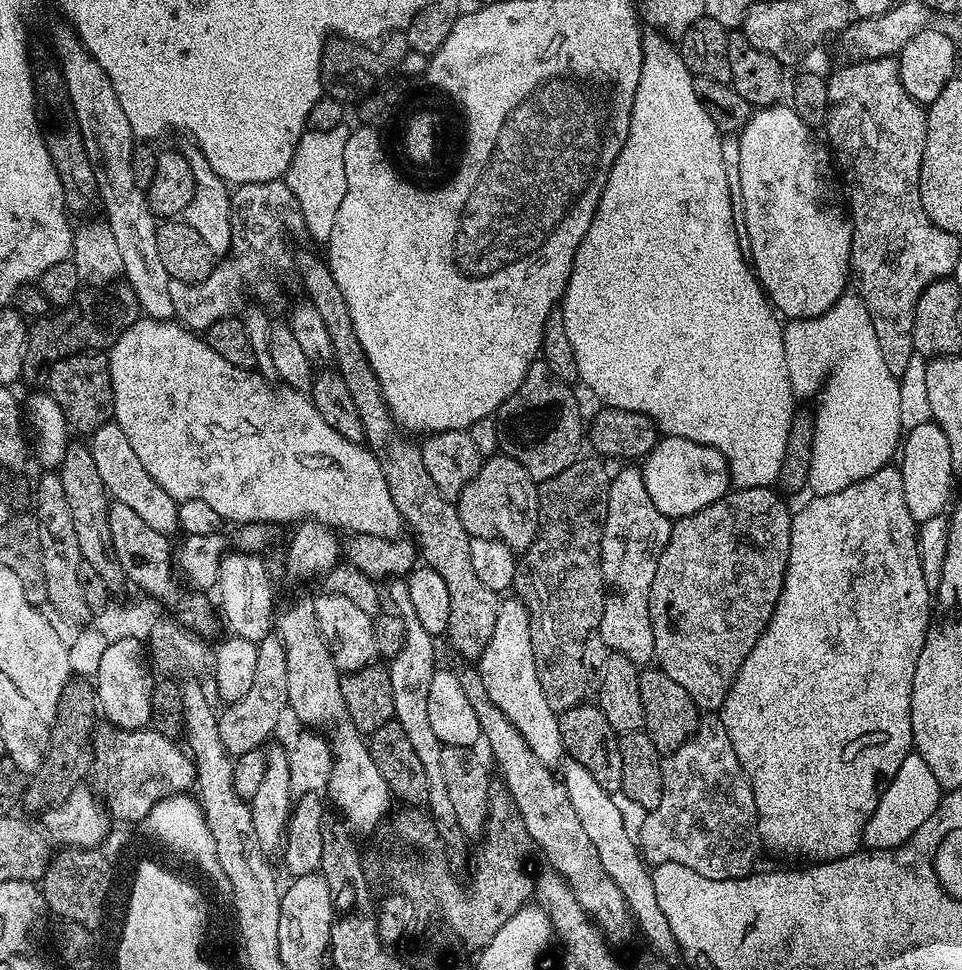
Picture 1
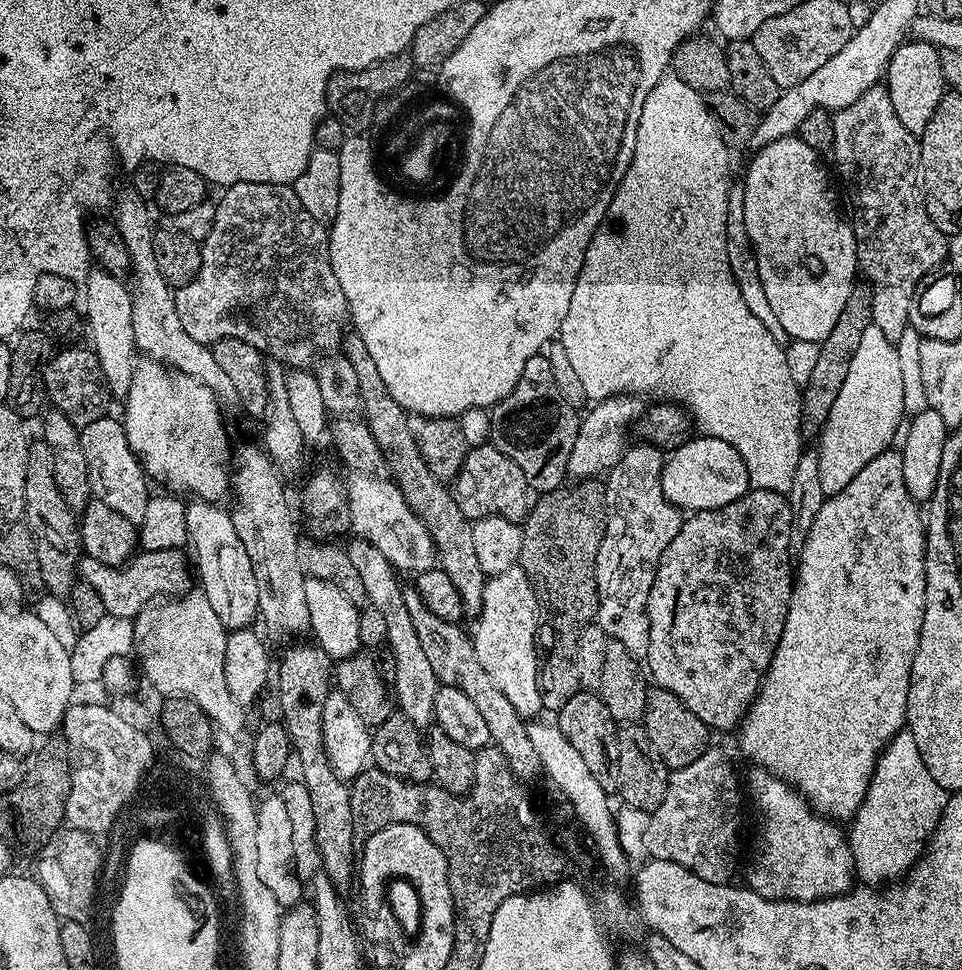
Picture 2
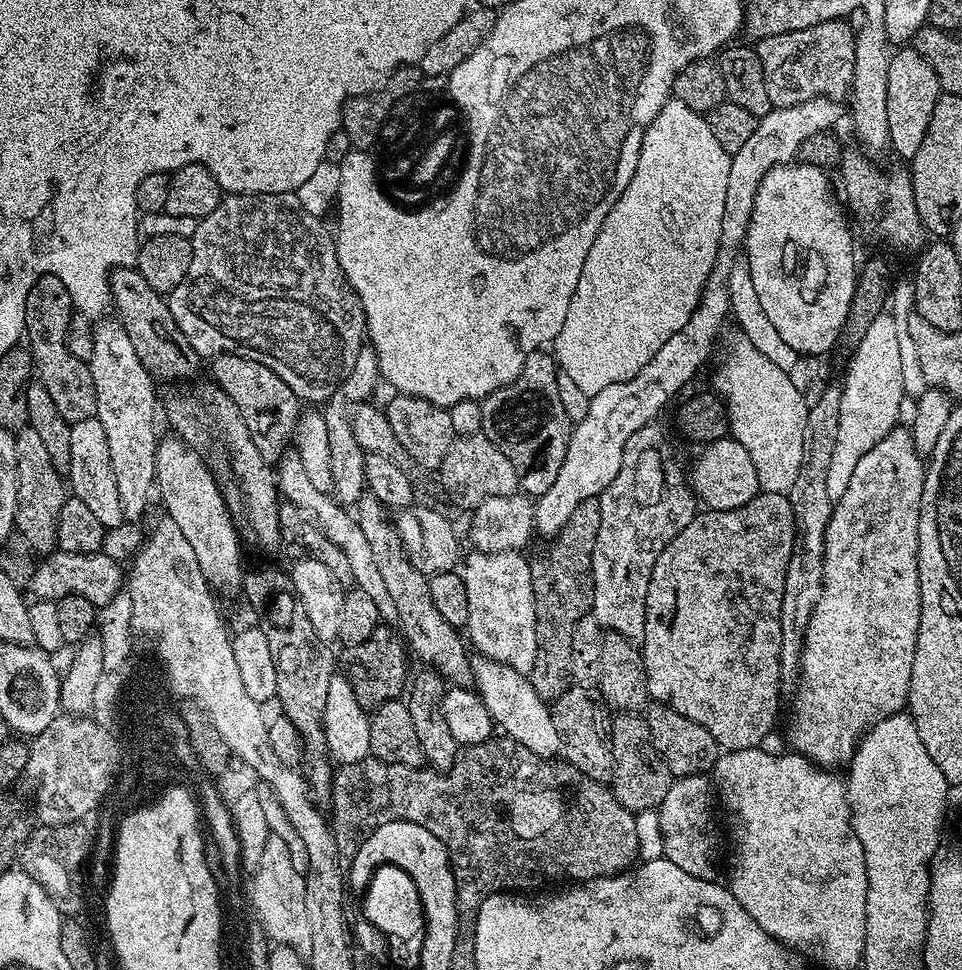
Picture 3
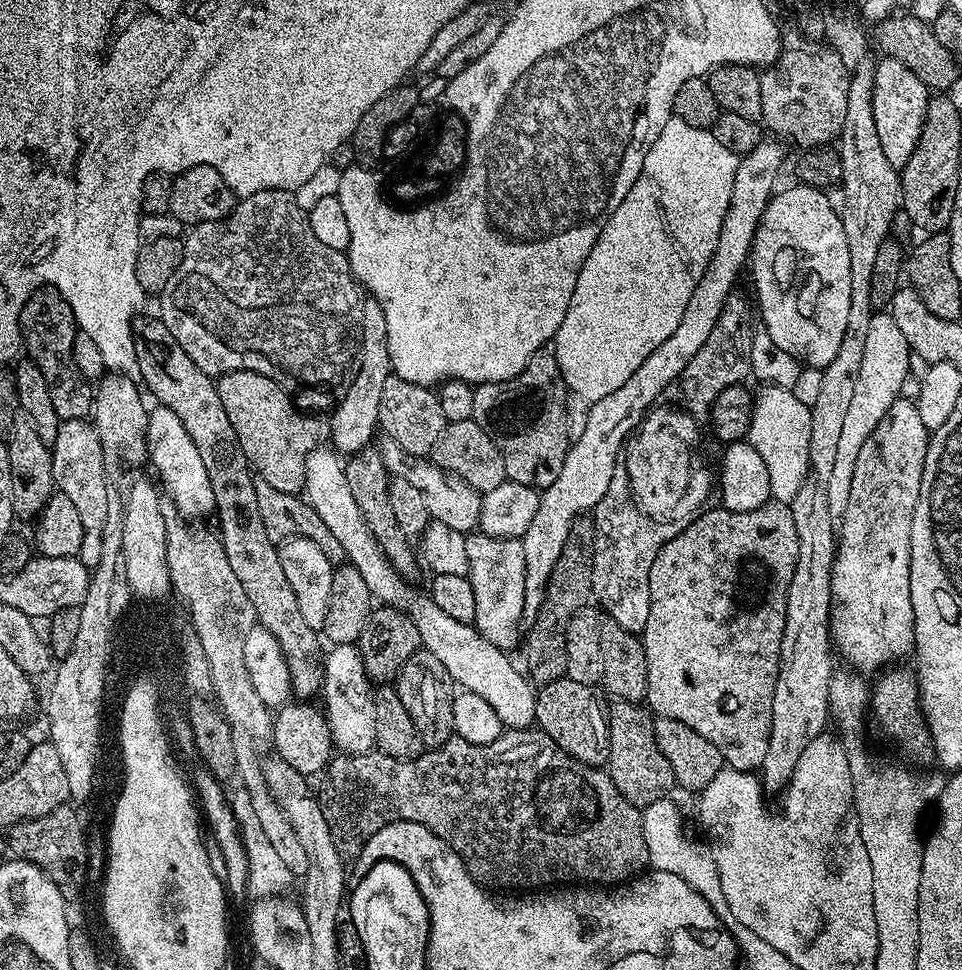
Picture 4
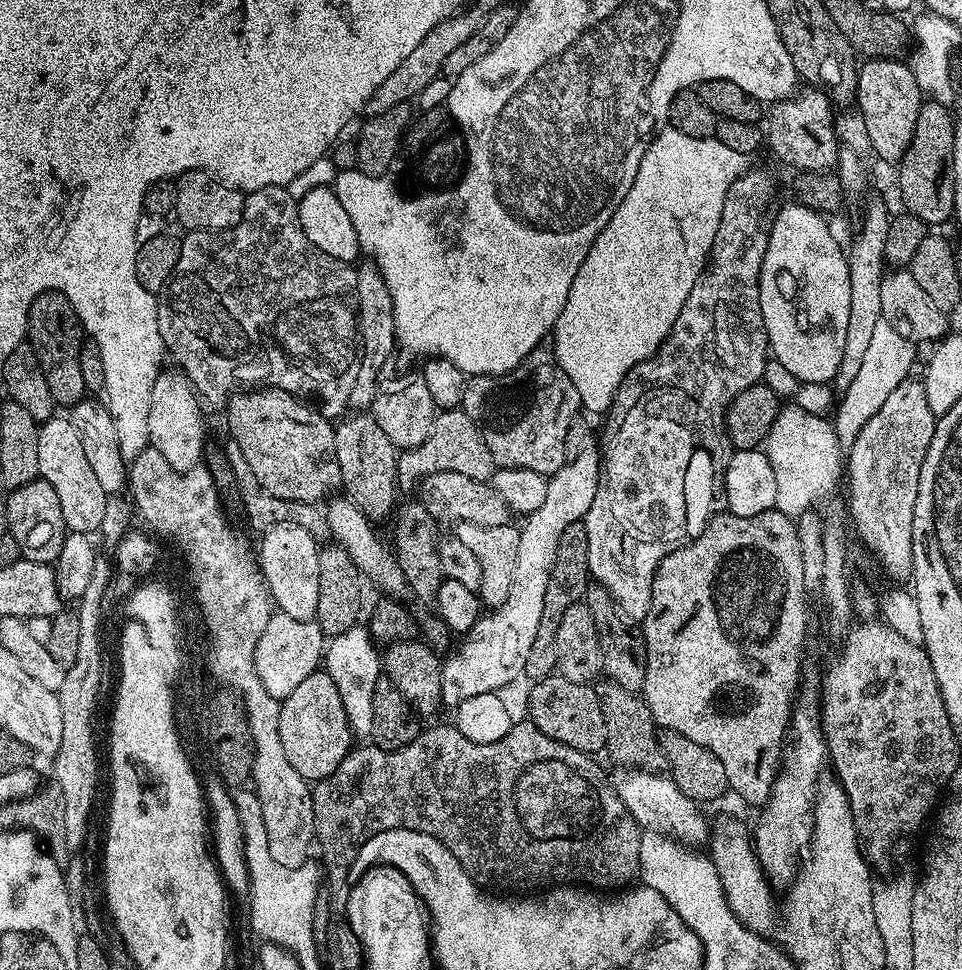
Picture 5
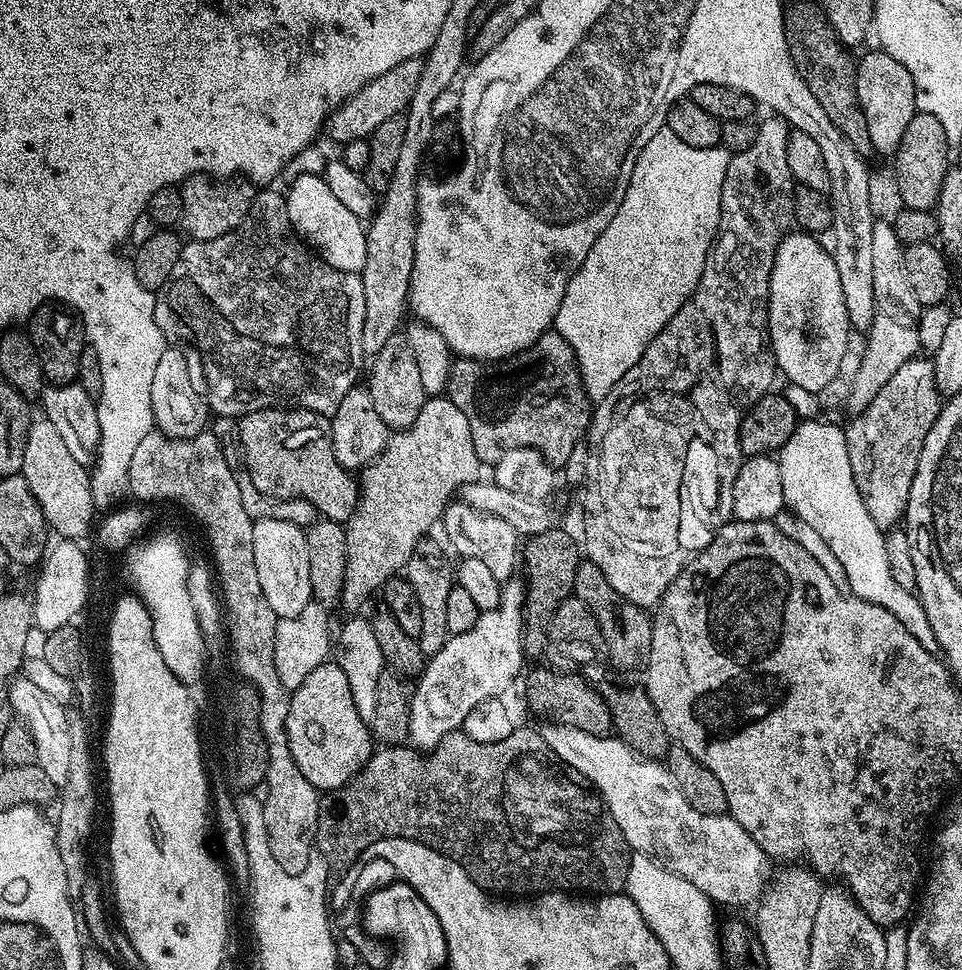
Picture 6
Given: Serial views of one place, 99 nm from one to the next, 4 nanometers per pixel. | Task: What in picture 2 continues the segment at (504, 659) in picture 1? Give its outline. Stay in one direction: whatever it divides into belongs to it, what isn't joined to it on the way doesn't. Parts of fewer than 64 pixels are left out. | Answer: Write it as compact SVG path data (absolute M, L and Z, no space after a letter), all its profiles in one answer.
M517 566L485 579L480 613L474 617L473 624L476 625L470 628L478 662L482 662L482 667L486 669L486 674L490 674L498 690L510 698L510 706L514 706L514 710L525 718L532 718L535 712L541 711L536 681L536 618L536 595L526 574Z

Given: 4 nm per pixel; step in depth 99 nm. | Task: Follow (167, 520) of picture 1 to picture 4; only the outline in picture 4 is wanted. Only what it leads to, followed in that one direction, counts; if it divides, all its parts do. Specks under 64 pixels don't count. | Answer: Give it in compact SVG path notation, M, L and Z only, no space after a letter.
M87 419L83 420L61 420L58 426L58 438L50 446L52 454L52 473L57 489L66 498L74 510L78 510L78 518L82 520L84 531L98 531L106 522L108 517L108 476L104 473L106 461L104 458L104 447L95 427Z

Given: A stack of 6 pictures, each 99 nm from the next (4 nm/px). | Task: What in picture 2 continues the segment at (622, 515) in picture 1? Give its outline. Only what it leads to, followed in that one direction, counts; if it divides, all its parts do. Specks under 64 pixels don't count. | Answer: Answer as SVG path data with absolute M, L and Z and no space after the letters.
M675 507L668 508L664 512L661 512L659 516L656 516L656 518L654 518L654 522L650 522L650 528L648 528L646 532L632 532L630 528L624 528L624 526L618 526L618 528L616 528L616 526L612 526L612 520L610 519L610 526L604 526L604 528L610 528L610 530L604 530L604 537L598 546L598 558L596 559L596 589L598 590L598 600L595 621L602 626L602 629L605 630L607 635L613 638L618 638L619 641L627 645L627 647L632 648L634 653L638 654L642 652L646 655L646 657L648 653L644 651L644 646L649 645L650 640L650 622L648 621L648 599L650 598L650 586L654 582L656 567L662 558L662 554L666 550L666 546L670 546L670 542L674 542L674 534L678 534L678 530L680 529L680 525L682 523L682 514L674 514L674 509Z

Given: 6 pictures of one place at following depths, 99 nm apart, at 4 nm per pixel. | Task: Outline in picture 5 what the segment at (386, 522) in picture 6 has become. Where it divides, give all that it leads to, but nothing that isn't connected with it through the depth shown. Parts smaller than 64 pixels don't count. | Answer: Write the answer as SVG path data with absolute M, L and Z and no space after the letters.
M460 408L437 411L432 432L422 442L422 446L407 449L396 457L396 478L404 482L408 472L416 478L438 474L439 471L457 471L476 480L491 481L497 471L490 450L474 422Z

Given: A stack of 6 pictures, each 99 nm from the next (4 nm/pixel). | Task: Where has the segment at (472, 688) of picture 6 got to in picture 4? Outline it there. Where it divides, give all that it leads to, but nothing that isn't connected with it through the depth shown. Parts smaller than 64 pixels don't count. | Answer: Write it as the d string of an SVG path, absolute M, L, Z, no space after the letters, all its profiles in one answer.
M765 139L740 161L734 178L734 190L730 190L730 206L726 210L726 218L722 218L718 246L714 246L714 254L702 278L698 278L698 286L694 286L690 302L686 302L686 314L682 314L678 330L674 330L674 334L670 334L670 338L666 338L666 342L662 342L662 346L658 346L658 350L654 350L654 354L650 354L650 358L646 358L646 362L642 362L642 366L638 366L638 370L634 370L634 374L630 374L630 378L626 378L618 390L614 390L614 394L606 394L606 398L591 405L582 438L570 444L558 478L554 478L554 482L550 482L550 486L540 492L538 510L522 537L526 558L525 621L532 621L542 606L544 587L554 570L554 562L558 562L562 555L562 546L566 546L566 534L570 534L570 526L579 516L591 513L606 494L618 469L626 441L639 429L644 417L655 405L652 403L661 399L663 391L677 379L686 362L690 362L690 358L702 350L706 338L710 338L714 326L718 326L718 318L734 294L735 288L732 287L740 271L743 268L745 271L749 263L760 219L774 195L776 175L784 164L784 148L775 144L780 142L772 140Z

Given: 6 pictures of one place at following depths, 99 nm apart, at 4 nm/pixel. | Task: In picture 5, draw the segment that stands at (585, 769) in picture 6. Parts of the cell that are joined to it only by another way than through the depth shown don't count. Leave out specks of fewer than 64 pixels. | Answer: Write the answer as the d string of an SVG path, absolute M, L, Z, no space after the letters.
M620 770L614 776L614 787L620 796L620 801L628 807L628 812L644 830L663 830L668 834L675 834L683 838L689 845L700 846L709 839L710 824L704 821L697 805L667 775L657 772L637 772L635 770Z

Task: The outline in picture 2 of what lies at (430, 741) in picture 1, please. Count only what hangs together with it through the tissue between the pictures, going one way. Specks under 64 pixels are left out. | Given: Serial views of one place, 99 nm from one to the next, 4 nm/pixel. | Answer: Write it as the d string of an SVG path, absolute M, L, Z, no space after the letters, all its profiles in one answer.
M359 538L352 540L346 546L350 554L350 562L362 579L369 605L378 610L386 621L385 643L394 658L393 695L396 697L397 709L401 715L409 718L416 728L427 729L435 719L434 698L437 696L440 683L434 670L431 669L427 655L423 652L422 642L415 633L414 622L411 621L406 607L403 583L400 584L399 573L376 546Z

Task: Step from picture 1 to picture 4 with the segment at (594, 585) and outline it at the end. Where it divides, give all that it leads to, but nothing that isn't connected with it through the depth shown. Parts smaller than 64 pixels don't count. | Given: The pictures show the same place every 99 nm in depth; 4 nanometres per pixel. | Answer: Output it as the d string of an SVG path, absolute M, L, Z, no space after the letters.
M585 514L579 516L570 526L570 534L566 534L566 546L562 546L562 555L554 562L554 570L550 574L547 586L544 587L542 606L538 614L527 625L526 640L528 645L524 652L528 655L527 675L533 685L549 684L562 680L566 670L566 626L570 626L570 618L578 614L578 610L589 607L592 595L592 555L596 541L593 517Z

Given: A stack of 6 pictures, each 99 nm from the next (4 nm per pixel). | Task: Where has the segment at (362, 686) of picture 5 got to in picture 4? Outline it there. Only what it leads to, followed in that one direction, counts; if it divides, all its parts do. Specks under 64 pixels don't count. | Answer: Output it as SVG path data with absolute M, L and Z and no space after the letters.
M338 644L327 649L322 660L322 711L333 745L345 756L361 756L376 748L374 730L374 685L362 666L360 650L355 644Z

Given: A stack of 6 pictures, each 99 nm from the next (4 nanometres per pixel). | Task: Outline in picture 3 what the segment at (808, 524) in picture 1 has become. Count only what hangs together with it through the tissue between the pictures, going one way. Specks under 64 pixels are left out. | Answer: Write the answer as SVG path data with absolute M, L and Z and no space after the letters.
M897 426L878 446L870 450L870 454L862 454L861 460L854 466L854 474L850 477L850 486L846 486L846 494L832 505L830 522L826 526L824 539L824 589L822 598L814 606L814 614L810 614L810 626L804 639L804 654L800 657L800 683L794 689L796 697L792 700L792 724L788 728L788 740L793 749L801 756L808 757L821 766L838 767L847 765L860 743L861 736L872 725L880 720L895 717L895 712L904 712L910 690L910 670L914 670L914 650L916 635L920 621L920 583L918 582L918 518L920 517L920 499L924 489L925 461L917 452L912 433L907 427Z

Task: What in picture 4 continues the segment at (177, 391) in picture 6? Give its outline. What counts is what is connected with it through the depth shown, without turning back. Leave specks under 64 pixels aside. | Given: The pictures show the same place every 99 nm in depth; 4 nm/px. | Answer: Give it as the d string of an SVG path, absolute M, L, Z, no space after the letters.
M163 406L153 407L148 414L148 429L146 430L148 441L148 454L150 464L156 467L172 504L177 508L179 515L211 517L216 511L214 502L214 490L210 490L210 478L206 478L206 466L202 463L198 449L195 448L190 434L186 434L186 426L182 426L178 414L174 410Z

